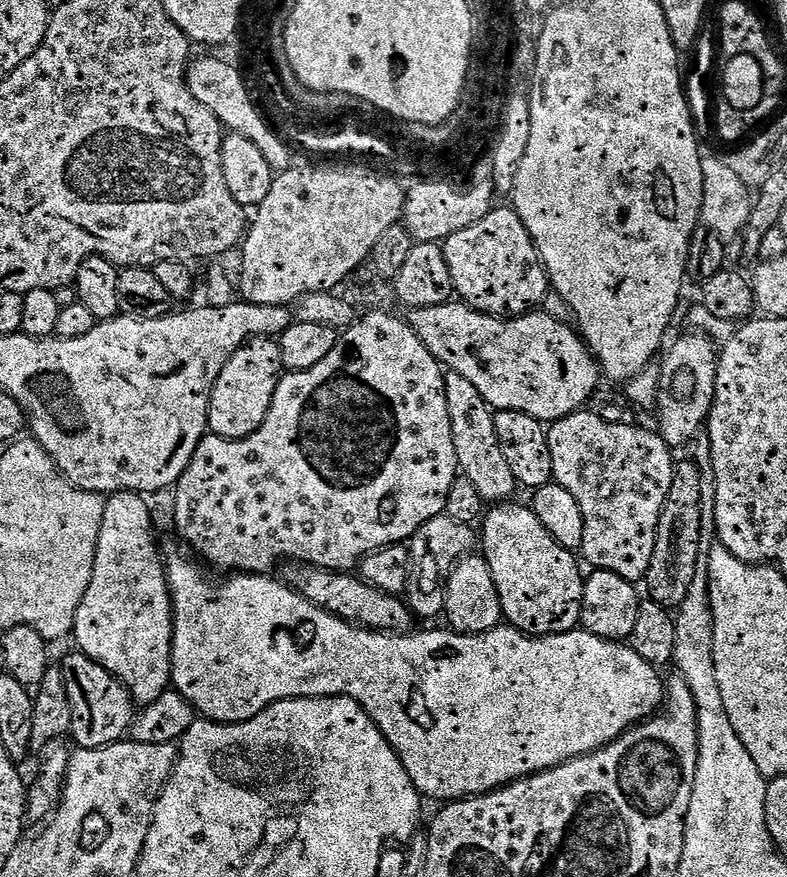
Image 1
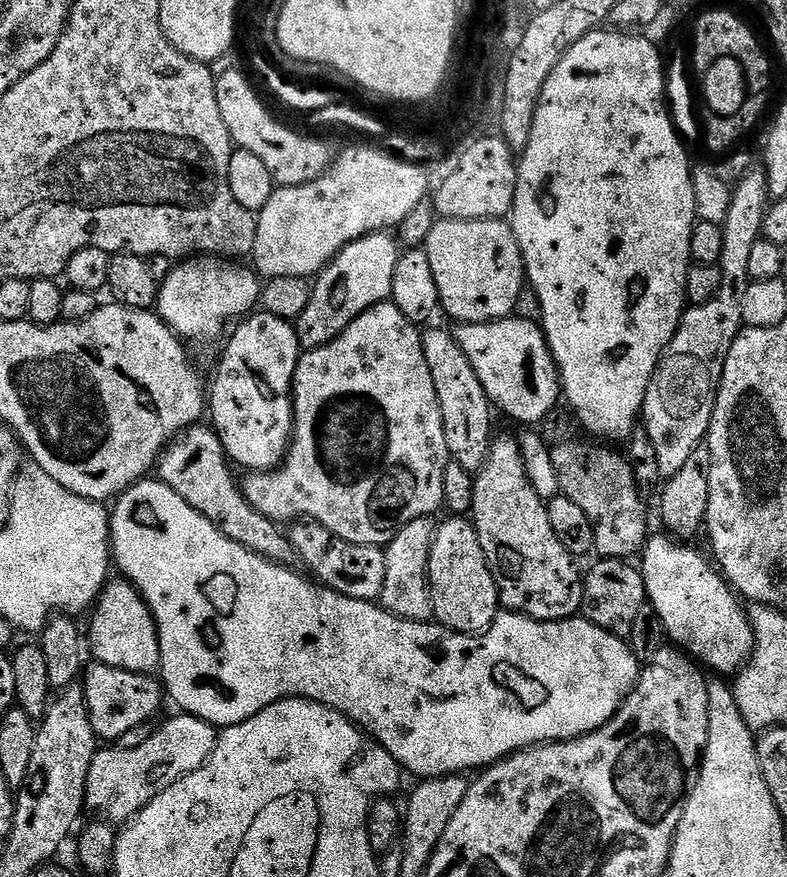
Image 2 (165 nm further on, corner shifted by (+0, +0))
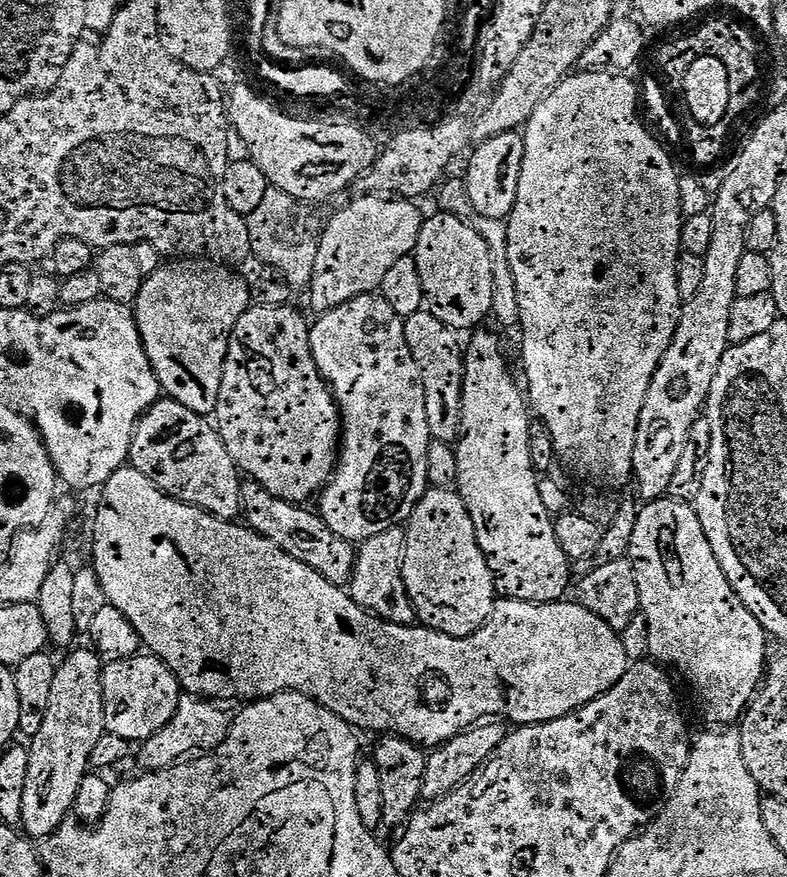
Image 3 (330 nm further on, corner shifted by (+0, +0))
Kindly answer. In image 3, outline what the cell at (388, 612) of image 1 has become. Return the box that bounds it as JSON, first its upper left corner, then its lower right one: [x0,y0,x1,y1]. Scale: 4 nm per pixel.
[130,398,244,521]

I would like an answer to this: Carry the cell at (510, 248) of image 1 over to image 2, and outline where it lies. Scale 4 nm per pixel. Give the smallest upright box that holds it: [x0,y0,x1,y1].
[422,219,526,324]

